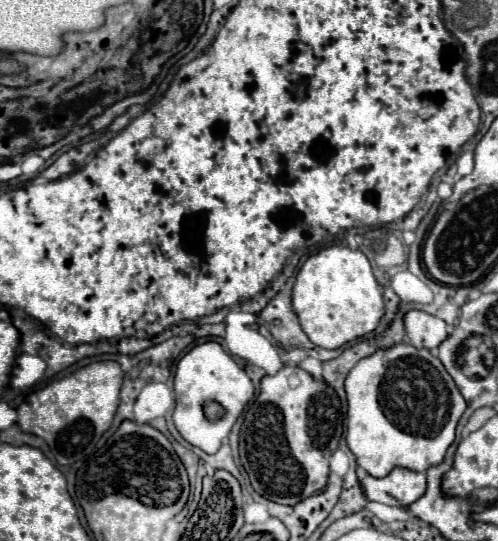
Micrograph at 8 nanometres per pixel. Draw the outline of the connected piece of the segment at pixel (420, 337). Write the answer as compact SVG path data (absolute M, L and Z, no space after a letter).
M412 310L404 316L406 324L406 340L416 348L428 348L430 352L436 350L450 334L448 324L432 314Z

